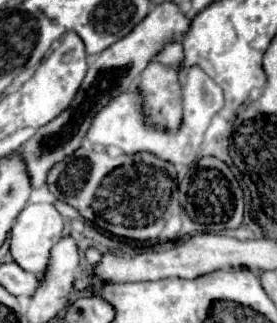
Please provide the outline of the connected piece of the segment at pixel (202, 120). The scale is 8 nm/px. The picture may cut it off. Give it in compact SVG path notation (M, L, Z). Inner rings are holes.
M191 66L187 70L187 78L183 84L183 124L179 132L169 134L169 132L159 132L155 128L145 126L139 112L139 94L125 92L123 96L117 96L115 100L111 100L111 104L107 104L107 108L103 108L99 116L95 116L87 138L91 144L119 148L123 154L149 152L171 164L191 164L197 160L197 152L203 142L205 130L209 128L213 116L221 108L223 108L223 90L199 66Z

